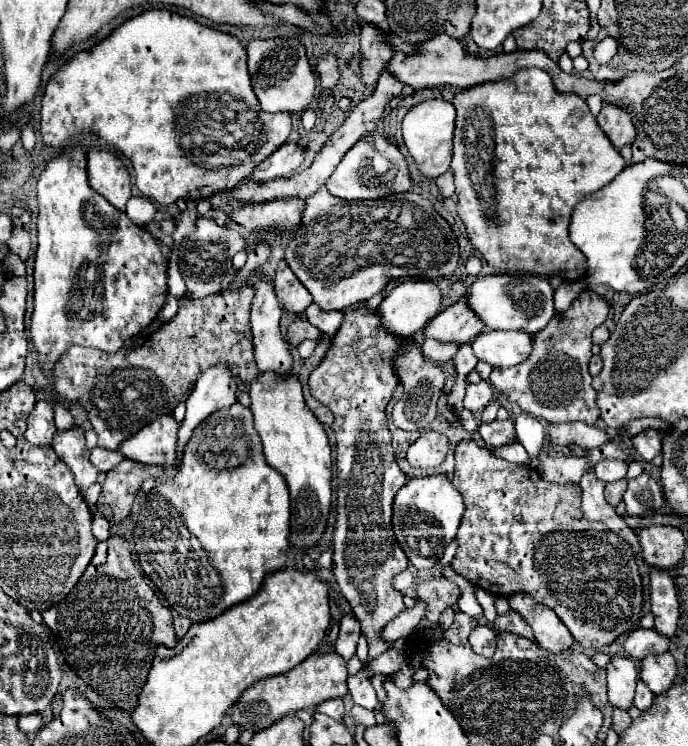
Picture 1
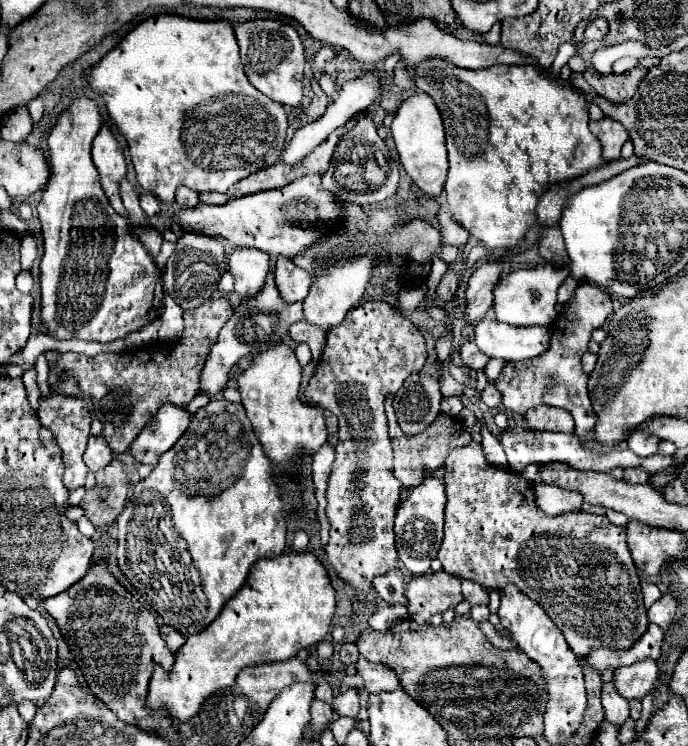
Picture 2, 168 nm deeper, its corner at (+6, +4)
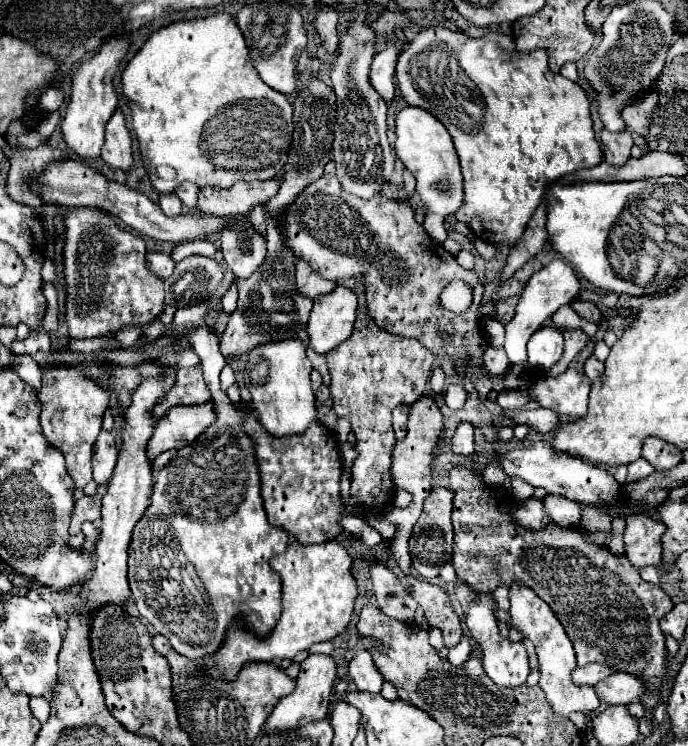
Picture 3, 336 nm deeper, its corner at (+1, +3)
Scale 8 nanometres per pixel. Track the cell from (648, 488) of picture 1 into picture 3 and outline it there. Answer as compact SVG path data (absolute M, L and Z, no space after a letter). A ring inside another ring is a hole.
M639 458L635 460L633 464L629 464L629 474L627 474L627 482L637 482L637 480L643 480L647 478L655 468L645 460L645 458Z

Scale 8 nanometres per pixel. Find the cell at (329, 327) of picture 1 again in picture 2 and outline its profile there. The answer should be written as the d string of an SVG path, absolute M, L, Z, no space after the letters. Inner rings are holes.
M270 275L268 283L264 285L262 295L258 295L256 299L244 299L236 307L236 313L232 315L232 319L228 319L228 323L222 327L218 343L208 353L208 359L206 359L204 369L200 373L200 393L206 393L210 399L220 395L226 389L230 369L234 367L234 363L238 359L242 359L250 353L250 347L278 343L288 333L288 327L296 321L302 321L302 319L304 319L302 303L294 303L294 305L284 303L280 299L280 295L276 291L276 285L272 281L272 275Z

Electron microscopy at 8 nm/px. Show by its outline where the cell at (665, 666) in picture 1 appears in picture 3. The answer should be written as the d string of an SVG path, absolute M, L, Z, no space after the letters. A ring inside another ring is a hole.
M615 672L593 686L595 694L601 702L609 706L617 704L631 704L641 700L641 680L635 676L625 676L625 672Z

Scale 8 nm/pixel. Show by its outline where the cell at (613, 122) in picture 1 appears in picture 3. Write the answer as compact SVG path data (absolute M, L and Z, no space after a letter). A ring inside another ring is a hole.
M603 130L601 132L601 142L603 142L603 156L605 162L611 166L621 166L631 158L631 146L633 146L633 138L631 132L609 132Z

